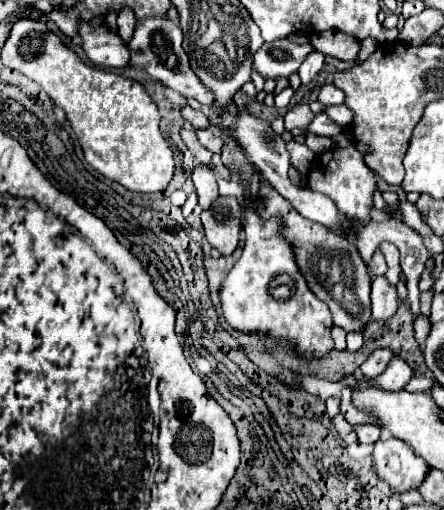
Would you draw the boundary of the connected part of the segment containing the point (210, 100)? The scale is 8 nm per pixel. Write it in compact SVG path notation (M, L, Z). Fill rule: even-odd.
M167 17L159 19L139 19L135 27L135 35L129 41L131 47L131 65L141 65L147 69L153 81L165 83L167 87L179 91L185 97L193 97L201 103L201 107L209 109L215 103L215 95L211 89L207 89L199 77L193 73L189 65L189 57L183 49L183 33L177 23L169 21Z

